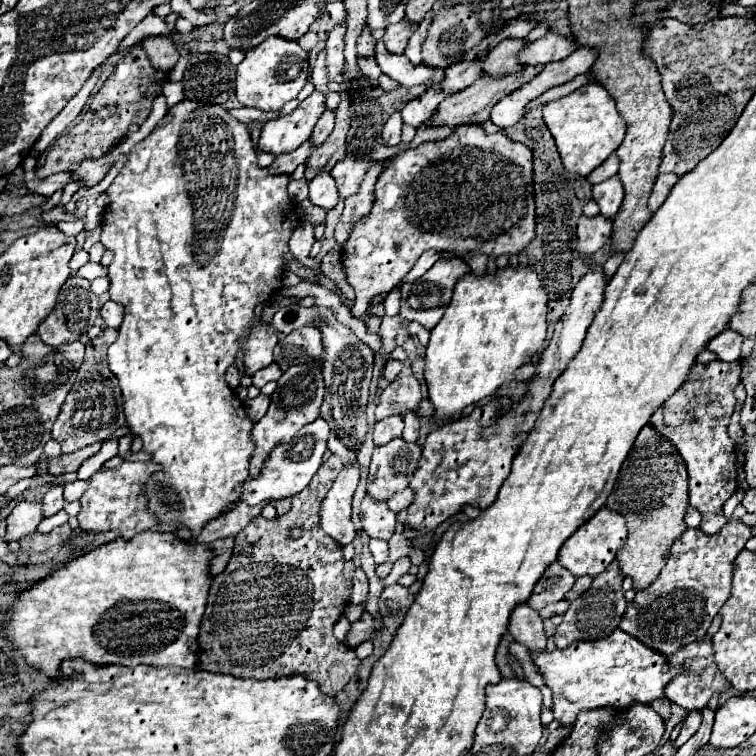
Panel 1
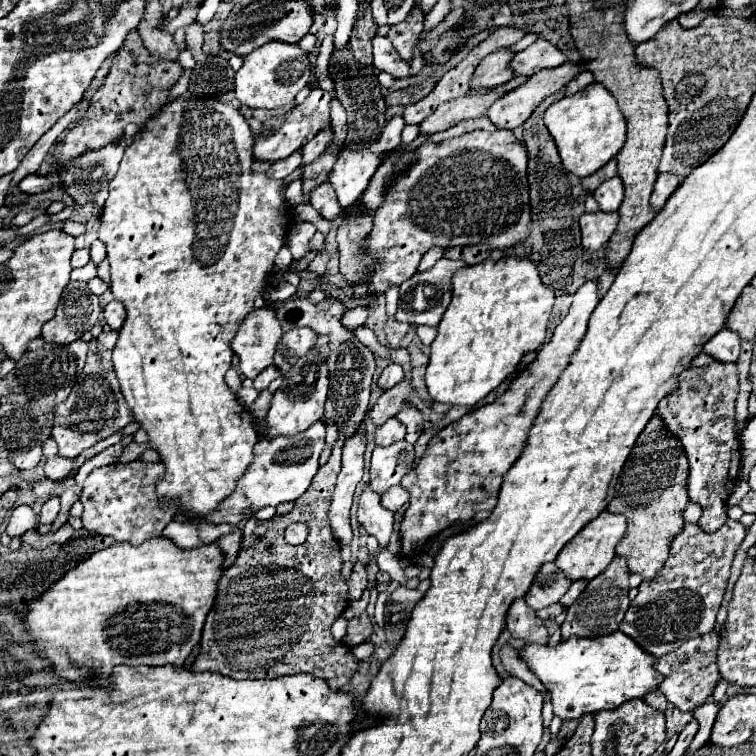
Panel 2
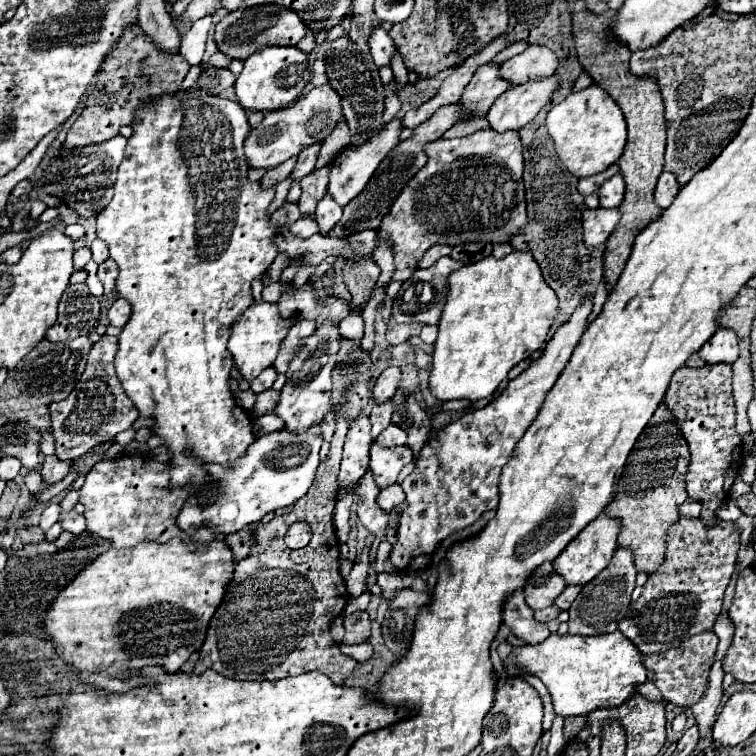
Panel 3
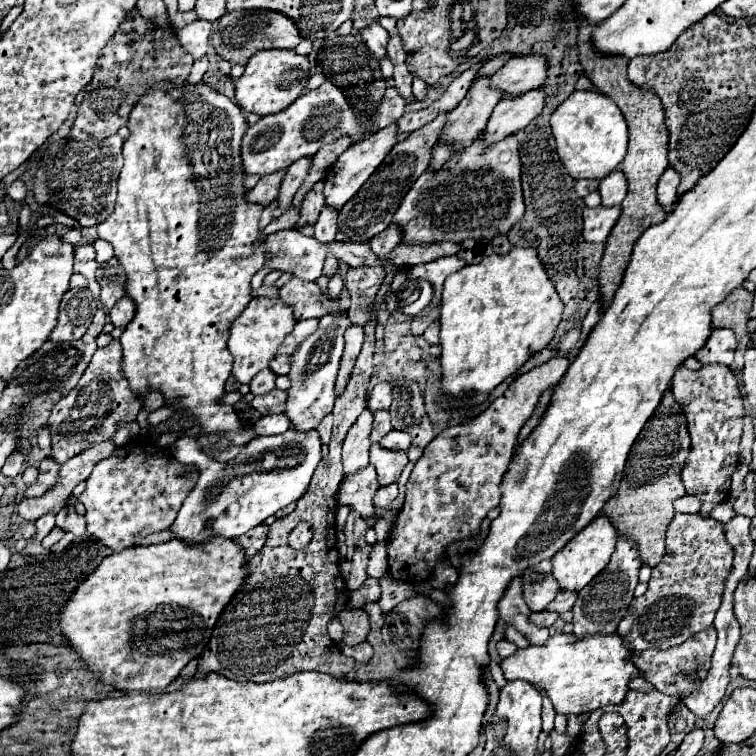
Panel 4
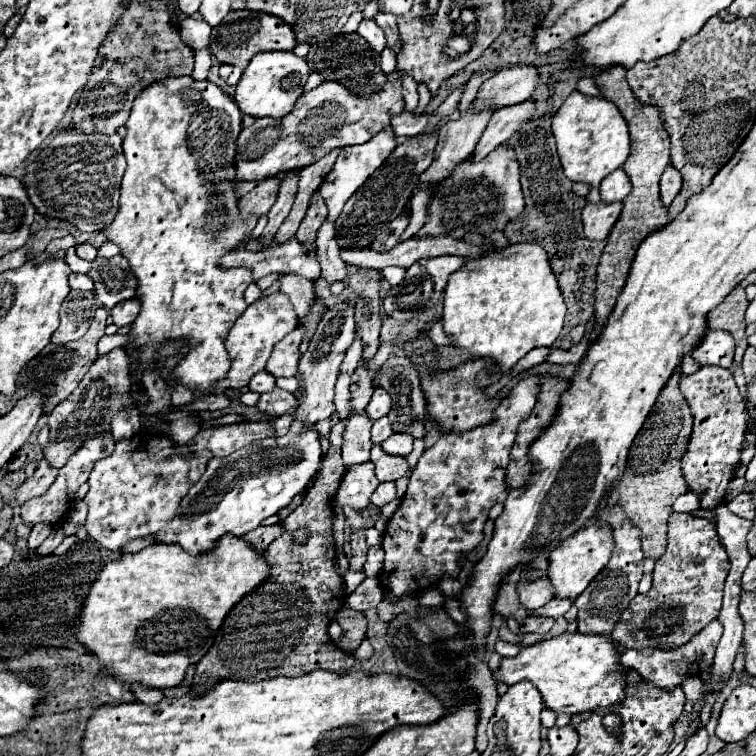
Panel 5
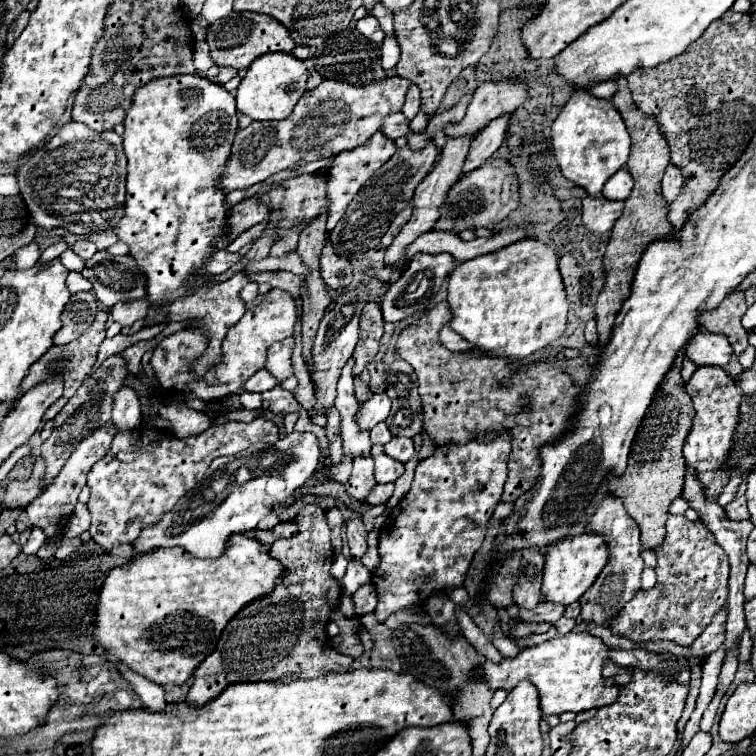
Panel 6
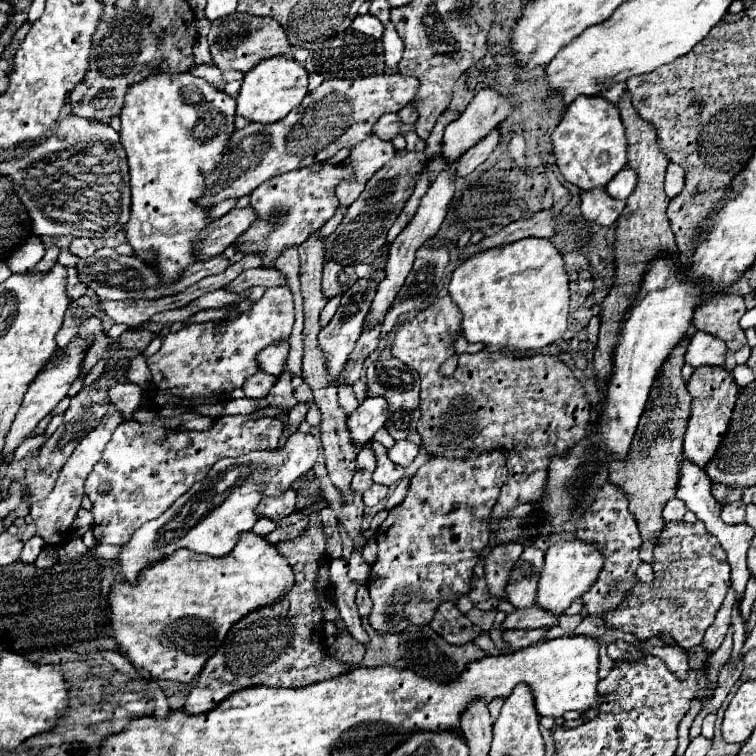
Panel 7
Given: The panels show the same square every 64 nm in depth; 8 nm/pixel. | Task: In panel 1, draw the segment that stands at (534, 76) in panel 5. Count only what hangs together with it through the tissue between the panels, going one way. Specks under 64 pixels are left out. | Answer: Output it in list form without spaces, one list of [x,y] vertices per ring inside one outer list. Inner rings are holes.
[[[546,32],[542,38],[526,44],[526,48],[520,52],[520,62],[524,66],[528,64],[548,64],[554,60],[562,60],[570,56],[576,50],[576,40],[568,38],[560,32]]]

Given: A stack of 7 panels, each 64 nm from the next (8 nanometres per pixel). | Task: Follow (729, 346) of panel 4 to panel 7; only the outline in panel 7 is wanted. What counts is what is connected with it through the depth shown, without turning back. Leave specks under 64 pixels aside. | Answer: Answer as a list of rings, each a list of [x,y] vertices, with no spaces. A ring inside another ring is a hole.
[[[694,332],[690,338],[690,346],[686,350],[686,362],[694,368],[698,366],[722,366],[726,360],[728,346],[724,340],[708,334],[708,332]]]

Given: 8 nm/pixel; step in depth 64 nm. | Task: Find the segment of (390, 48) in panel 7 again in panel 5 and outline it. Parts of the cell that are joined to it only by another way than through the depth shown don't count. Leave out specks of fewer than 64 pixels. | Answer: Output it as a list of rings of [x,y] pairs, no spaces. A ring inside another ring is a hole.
[[[388,48],[380,54],[380,67],[386,76],[390,76],[396,70],[396,56]]]

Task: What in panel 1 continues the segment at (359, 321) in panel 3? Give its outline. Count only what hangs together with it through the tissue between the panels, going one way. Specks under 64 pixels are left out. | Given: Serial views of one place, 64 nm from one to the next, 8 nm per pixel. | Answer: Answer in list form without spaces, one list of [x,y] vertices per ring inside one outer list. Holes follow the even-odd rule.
[[[462,124],[440,142],[424,142],[418,148],[398,152],[384,160],[384,170],[376,180],[376,200],[370,212],[360,218],[342,248],[340,266],[348,284],[356,292],[352,316],[362,316],[370,300],[400,286],[406,272],[426,250],[466,254],[482,252],[488,258],[520,254],[536,236],[536,196],[532,188],[532,150],[510,140],[504,132],[486,134],[478,124]]]

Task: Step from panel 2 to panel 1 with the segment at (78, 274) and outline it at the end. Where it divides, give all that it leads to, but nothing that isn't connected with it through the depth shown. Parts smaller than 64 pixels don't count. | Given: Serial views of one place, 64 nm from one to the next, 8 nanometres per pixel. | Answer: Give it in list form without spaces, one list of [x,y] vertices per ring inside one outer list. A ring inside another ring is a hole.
[[[86,264],[86,266],[82,266],[80,270],[78,270],[78,274],[80,276],[84,276],[84,278],[88,278],[88,280],[94,280],[94,278],[98,278],[100,274],[104,276],[106,274],[106,268],[104,266],[100,266],[100,264]]]

